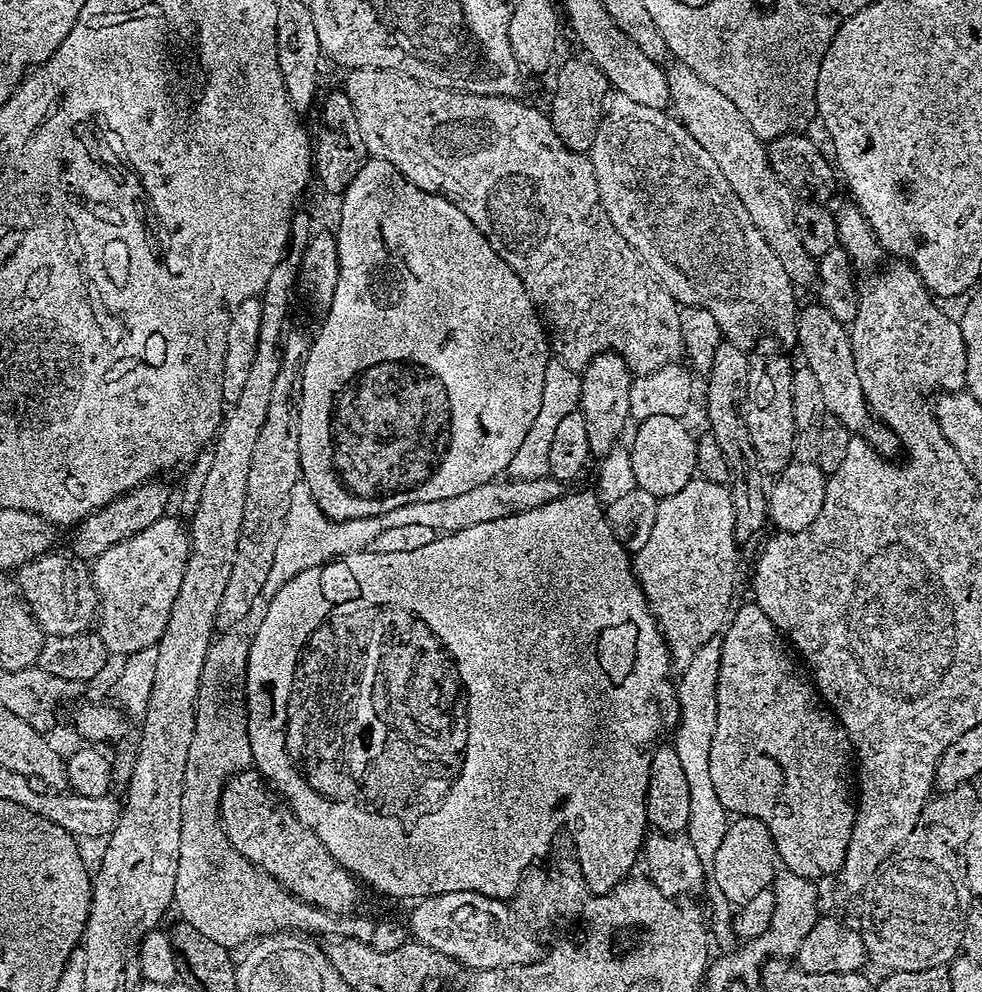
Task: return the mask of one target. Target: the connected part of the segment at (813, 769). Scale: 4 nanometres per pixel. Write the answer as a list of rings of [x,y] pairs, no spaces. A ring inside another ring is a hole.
[[[741,607],[736,621],[732,624],[724,639],[724,651],[722,653],[723,665],[727,665],[728,674],[728,733],[718,744],[718,767],[712,771],[713,782],[717,788],[717,794],[727,813],[737,817],[749,816],[760,820],[770,830],[770,834],[776,842],[776,852],[789,873],[796,876],[804,876],[808,880],[815,881],[818,876],[828,876],[839,873],[844,866],[846,852],[852,841],[852,831],[856,821],[857,801],[854,799],[854,749],[852,741],[848,739],[847,732],[840,727],[838,717],[827,704],[824,703],[819,692],[816,691],[815,683],[807,675],[800,673],[801,665],[797,657],[790,651],[785,637],[770,622],[770,618],[759,607]]]

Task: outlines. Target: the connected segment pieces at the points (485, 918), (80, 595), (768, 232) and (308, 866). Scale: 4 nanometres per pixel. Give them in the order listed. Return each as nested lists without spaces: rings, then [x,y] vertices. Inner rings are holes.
[[[451,892],[425,896],[413,908],[416,909],[412,917],[406,920],[411,939],[422,946],[430,946],[430,950],[438,950],[438,954],[446,954],[446,958],[455,960],[457,965],[464,967],[465,964],[471,970],[495,970],[537,964],[542,959],[542,948],[540,952],[540,944],[536,941],[537,933],[521,924],[505,901],[483,896],[480,892]]]
[[[49,554],[39,560],[33,560],[27,567],[19,569],[18,591],[24,598],[25,604],[32,612],[32,617],[38,622],[38,626],[44,631],[45,637],[50,636],[83,636],[89,631],[92,619],[97,619],[98,609],[102,601],[96,593],[96,582],[89,565],[83,560],[77,560],[71,555],[56,556]]]
[[[676,66],[667,75],[672,91],[671,103],[675,110],[677,108],[680,111],[679,119],[689,132],[698,134],[702,150],[706,150],[706,154],[710,154],[710,158],[718,162],[718,170],[726,174],[730,186],[734,186],[738,198],[742,198],[742,206],[746,206],[754,226],[758,226],[770,250],[778,254],[793,285],[815,285],[818,280],[818,260],[808,252],[808,247],[804,244],[802,216],[799,211],[796,213],[797,193],[787,188],[775,173],[768,160],[765,141],[754,134],[742,110],[738,110],[738,106],[734,106],[734,102],[730,102],[730,98],[722,94],[722,90],[714,90],[714,86],[698,78],[694,70]]]
[[[255,770],[237,775],[225,789],[220,817],[228,841],[267,876],[284,885],[297,900],[333,914],[352,914],[360,904],[362,885],[326,850],[322,838],[293,814],[292,809]]]

